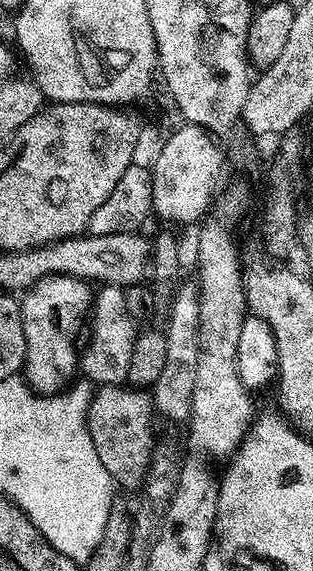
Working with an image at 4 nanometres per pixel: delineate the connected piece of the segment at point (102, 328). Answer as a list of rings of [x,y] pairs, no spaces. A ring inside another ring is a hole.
[[[102,286],[97,300],[91,303],[93,336],[89,348],[84,348],[79,359],[79,371],[94,385],[121,385],[128,380],[131,369],[131,349],[135,345],[139,331],[135,326],[133,314],[127,309],[126,288]]]

